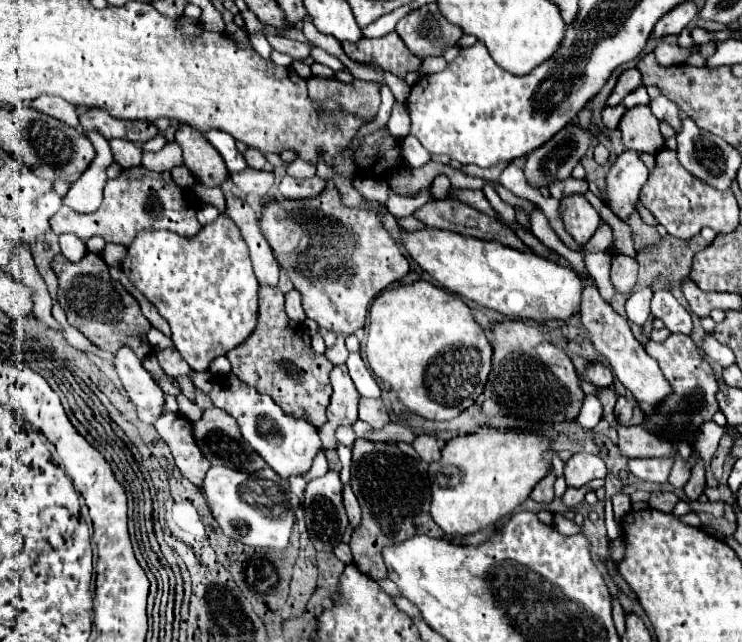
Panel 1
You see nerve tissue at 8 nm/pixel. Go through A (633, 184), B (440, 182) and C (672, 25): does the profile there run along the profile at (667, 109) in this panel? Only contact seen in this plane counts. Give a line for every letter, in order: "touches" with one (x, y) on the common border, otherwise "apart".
A: apart
B: apart
C: apart

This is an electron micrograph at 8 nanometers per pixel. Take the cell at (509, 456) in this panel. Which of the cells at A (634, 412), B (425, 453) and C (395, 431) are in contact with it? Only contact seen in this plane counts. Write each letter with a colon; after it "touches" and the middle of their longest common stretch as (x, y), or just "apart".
A: apart
B: touches (436, 460)
C: apart

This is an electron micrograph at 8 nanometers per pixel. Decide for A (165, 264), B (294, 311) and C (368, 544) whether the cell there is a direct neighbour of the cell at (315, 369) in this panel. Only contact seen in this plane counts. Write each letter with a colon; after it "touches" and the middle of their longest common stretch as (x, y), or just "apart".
A: touches (255, 323)
B: touches (287, 314)
C: apart

